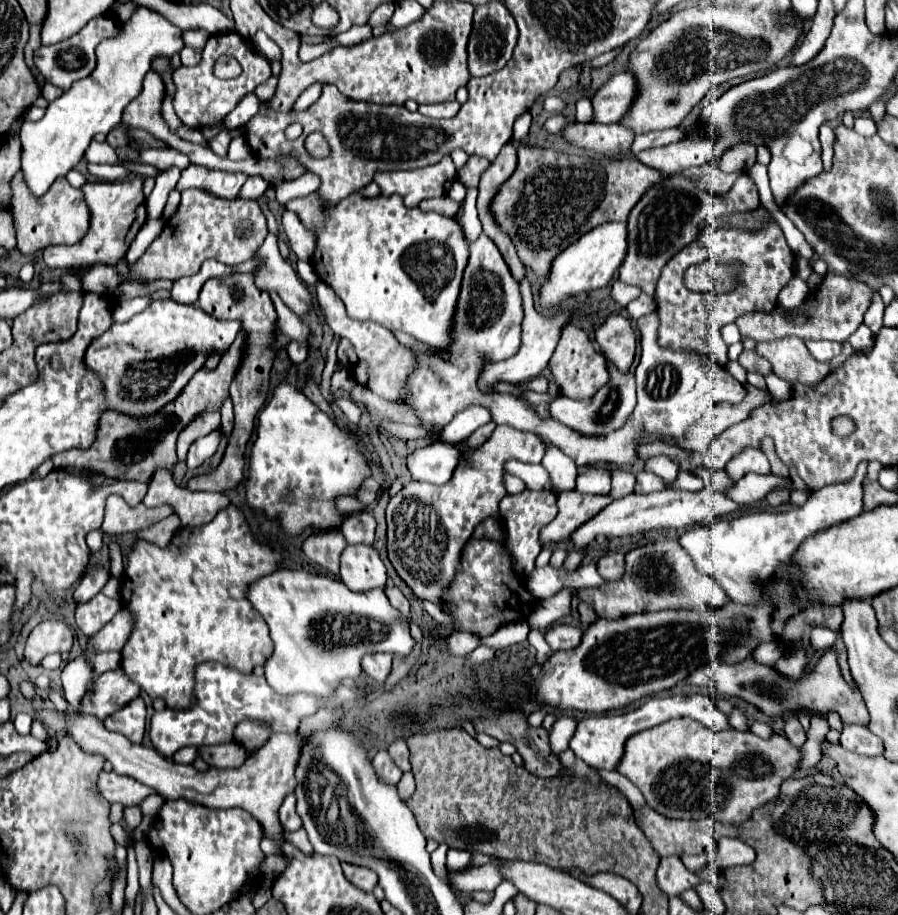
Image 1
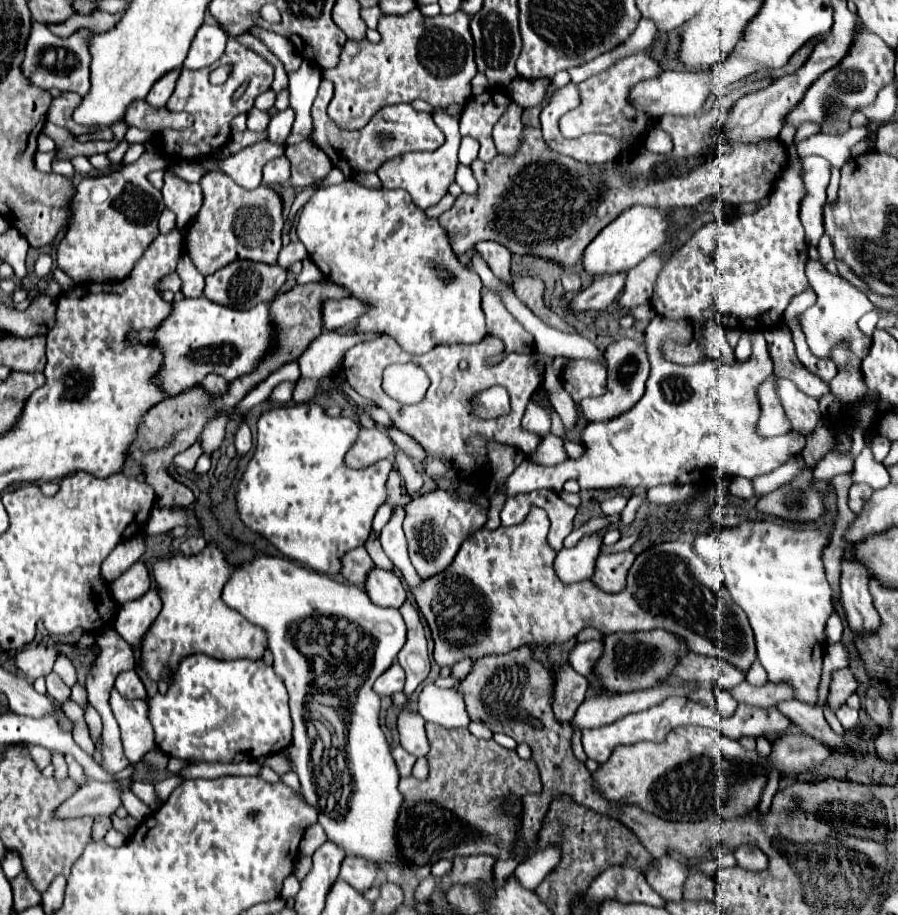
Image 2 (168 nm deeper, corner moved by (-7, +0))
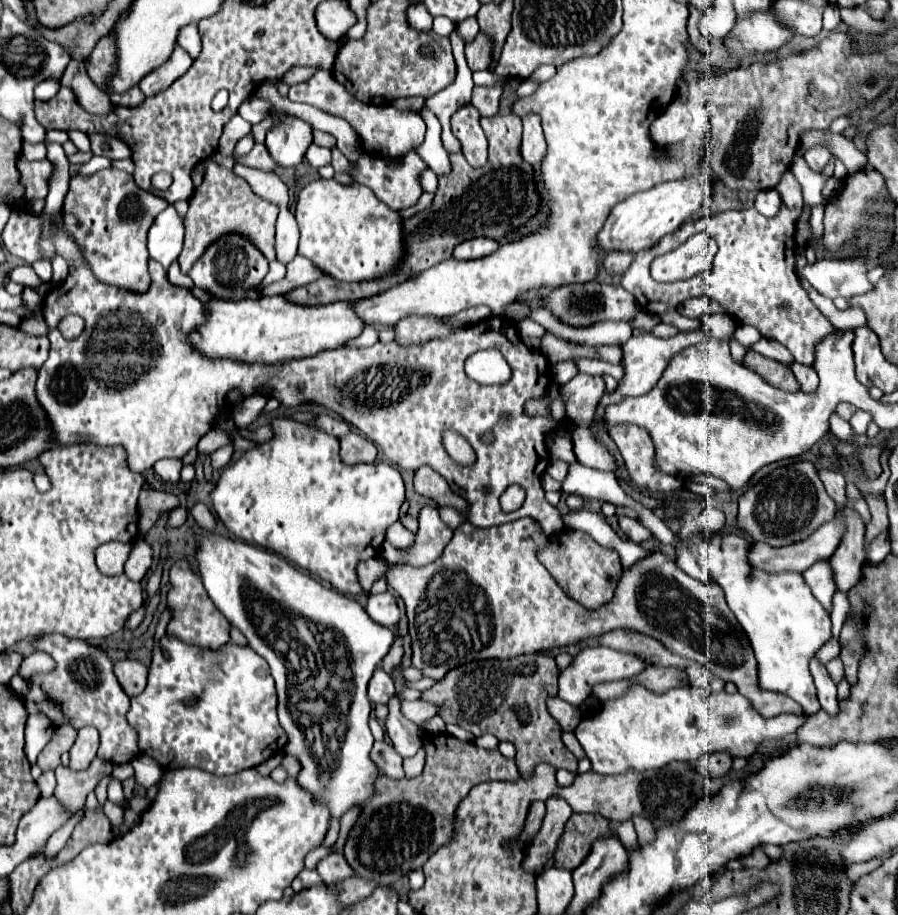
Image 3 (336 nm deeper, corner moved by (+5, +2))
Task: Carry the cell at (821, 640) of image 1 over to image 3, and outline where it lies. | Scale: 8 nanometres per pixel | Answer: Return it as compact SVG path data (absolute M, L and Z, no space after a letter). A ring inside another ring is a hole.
M828 562L812 564L806 572L802 572L802 576L808 580L808 586L812 588L812 594L818 596L820 604L830 614L832 612L832 596L836 592L836 586L834 586Z

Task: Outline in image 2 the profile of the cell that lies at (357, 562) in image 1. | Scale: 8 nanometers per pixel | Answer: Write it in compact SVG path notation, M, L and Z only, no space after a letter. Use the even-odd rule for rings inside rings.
M374 568L368 574L366 592L368 592L370 600L378 606L400 608L402 602L406 602L406 590L404 590L400 578L394 572L384 572L380 568Z

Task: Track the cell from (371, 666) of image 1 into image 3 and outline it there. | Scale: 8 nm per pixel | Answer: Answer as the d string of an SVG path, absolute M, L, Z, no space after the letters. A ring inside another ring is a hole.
M376 668L374 670L374 676L368 684L368 698L374 702L374 704L388 704L388 700L396 694L396 688L394 688L394 680L382 672L382 668Z

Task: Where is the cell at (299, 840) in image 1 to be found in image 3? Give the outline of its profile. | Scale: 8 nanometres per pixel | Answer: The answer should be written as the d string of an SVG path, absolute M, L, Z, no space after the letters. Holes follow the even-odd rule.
M352 808L350 812L346 812L346 814L340 818L340 832L338 832L338 840L336 840L336 842L334 842L334 846L332 846L332 852L336 852L338 848L342 848L342 846L344 846L346 836L348 836L350 828L354 826L356 818L358 818L358 808Z

